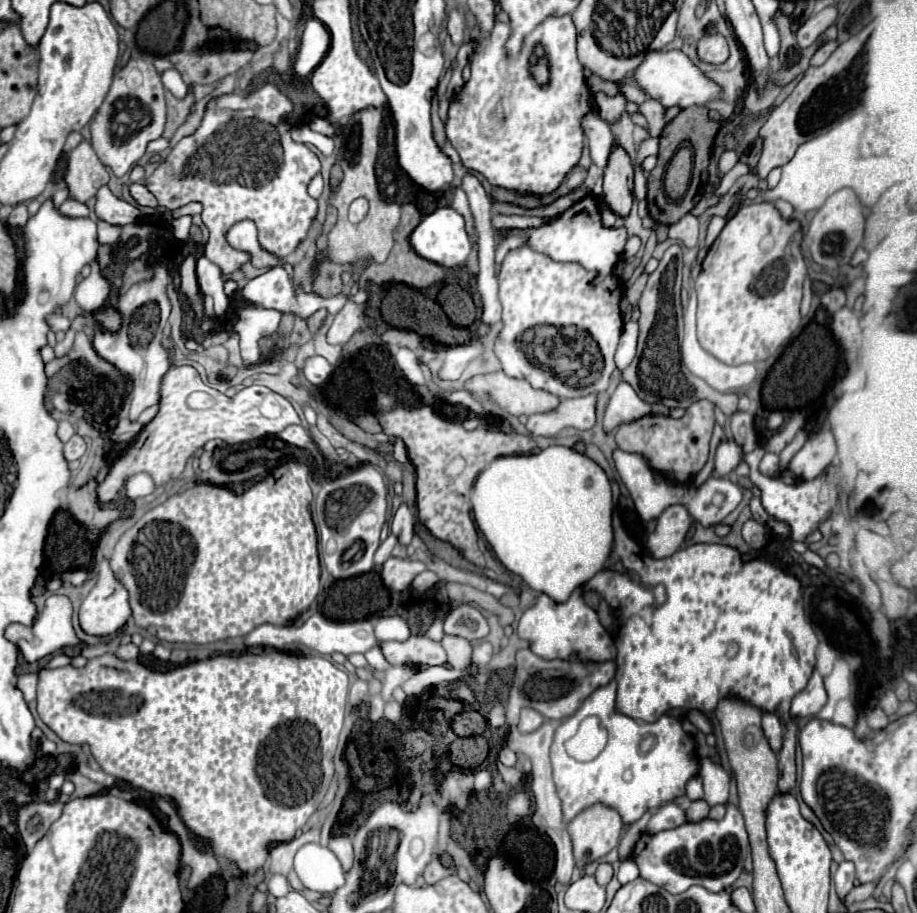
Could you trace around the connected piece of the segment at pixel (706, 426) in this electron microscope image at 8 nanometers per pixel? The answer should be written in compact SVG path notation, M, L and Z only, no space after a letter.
M701 399L691 403L681 419L665 415L645 415L633 423L623 423L615 433L617 447L629 453L643 455L655 471L667 473L677 483L691 483L693 475L709 459L709 439L715 425L713 409L715 405L711 401Z

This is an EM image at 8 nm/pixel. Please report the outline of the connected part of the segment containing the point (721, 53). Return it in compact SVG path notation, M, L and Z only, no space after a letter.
M707 33L699 41L697 51L699 51L699 59L703 59L707 63L723 63L729 57L727 41L725 41L725 37L721 37L717 33Z

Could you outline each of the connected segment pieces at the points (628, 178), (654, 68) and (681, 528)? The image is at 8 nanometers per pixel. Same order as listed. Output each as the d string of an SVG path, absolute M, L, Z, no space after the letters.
M613 145L603 175L603 197L611 211L627 215L633 205L633 165L621 145Z
M651 51L645 61L633 73L639 87L663 107L679 105L681 109L691 105L705 105L709 101L717 101L723 95L723 89L711 81L683 51Z
M673 505L665 509L657 519L657 527L647 537L645 549L651 553L653 559L665 559L679 549L689 527L691 517L687 517L687 509L681 505Z

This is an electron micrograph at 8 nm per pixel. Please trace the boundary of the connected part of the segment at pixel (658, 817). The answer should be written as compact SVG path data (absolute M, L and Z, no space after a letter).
M667 803L667 805L663 805L661 809L657 809L657 813L651 815L649 825L647 825L647 833L649 833L649 835L655 835L655 833L659 833L659 831L679 827L681 823L687 823L685 811L683 811L677 803Z

